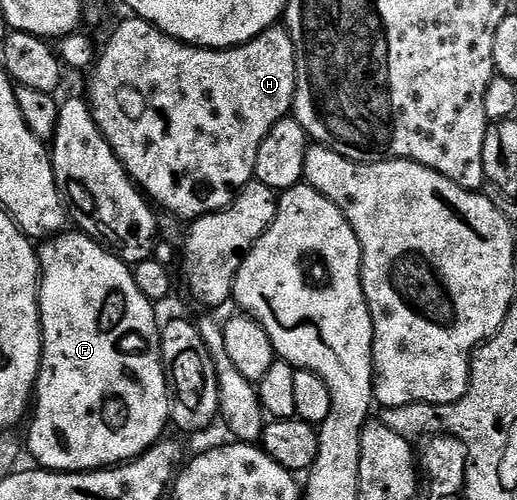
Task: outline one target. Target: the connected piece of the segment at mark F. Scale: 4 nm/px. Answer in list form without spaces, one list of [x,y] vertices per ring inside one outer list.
[[[63,233],[61,235],[55,236],[53,239],[47,239],[41,244],[40,250],[38,251],[38,261],[40,264],[40,282],[38,285],[38,312],[42,315],[42,367],[38,370],[38,381],[36,384],[36,402],[32,407],[32,419],[34,415],[34,424],[30,427],[30,447],[28,443],[28,451],[34,454],[34,459],[39,468],[45,469],[47,471],[61,471],[63,473],[77,473],[80,471],[96,471],[99,469],[105,469],[108,467],[113,467],[120,463],[125,463],[131,459],[138,458],[139,455],[144,454],[151,445],[159,442],[163,438],[166,423],[171,422],[170,418],[170,401],[172,398],[171,388],[168,386],[168,375],[164,370],[164,364],[157,354],[154,355],[150,351],[142,351],[139,355],[133,355],[132,352],[126,351],[126,347],[122,342],[131,335],[134,339],[143,339],[144,342],[150,343],[159,338],[160,335],[160,318],[156,312],[155,304],[148,301],[148,297],[144,297],[144,293],[140,293],[140,289],[136,289],[136,281],[134,280],[133,270],[127,264],[123,263],[121,259],[117,259],[115,255],[111,255],[110,252],[106,251],[101,245],[98,244],[94,239],[89,239],[88,236],[81,233],[73,233],[74,235],[69,235],[69,233]]]

